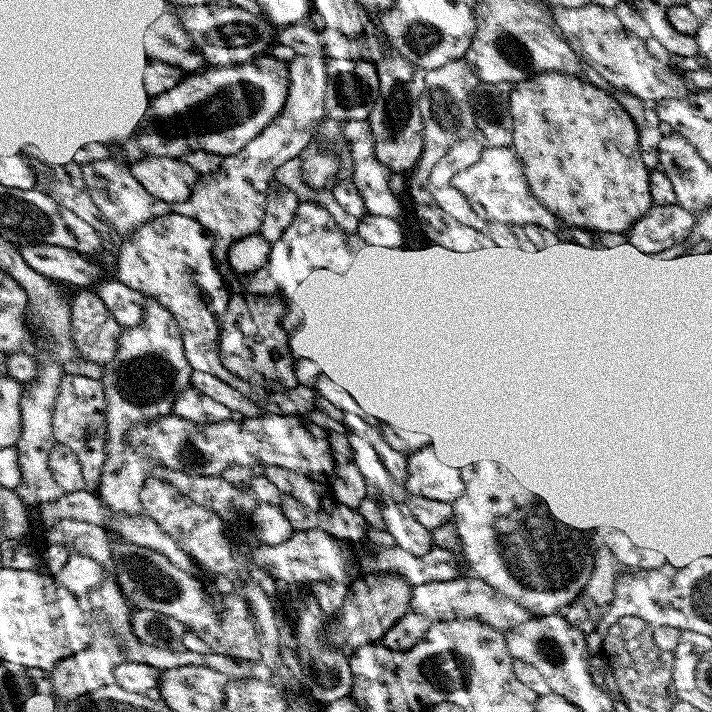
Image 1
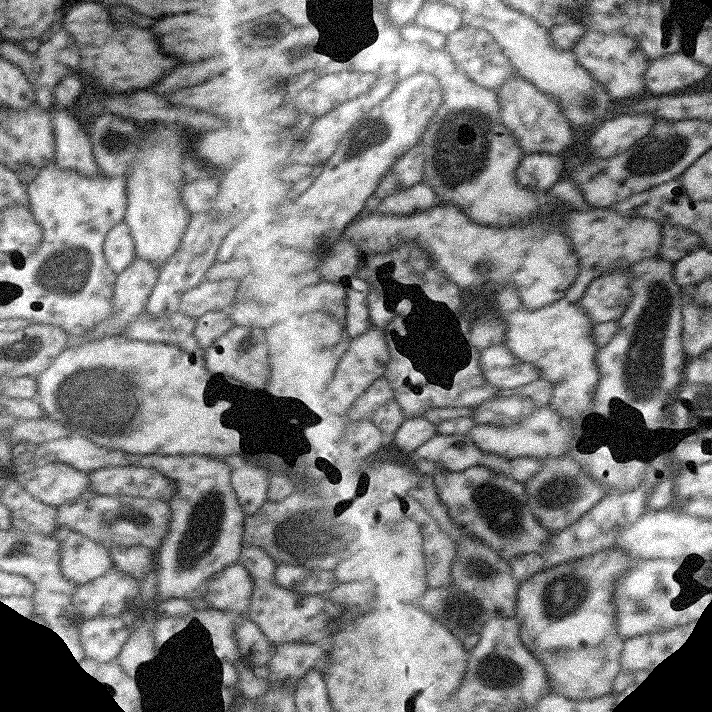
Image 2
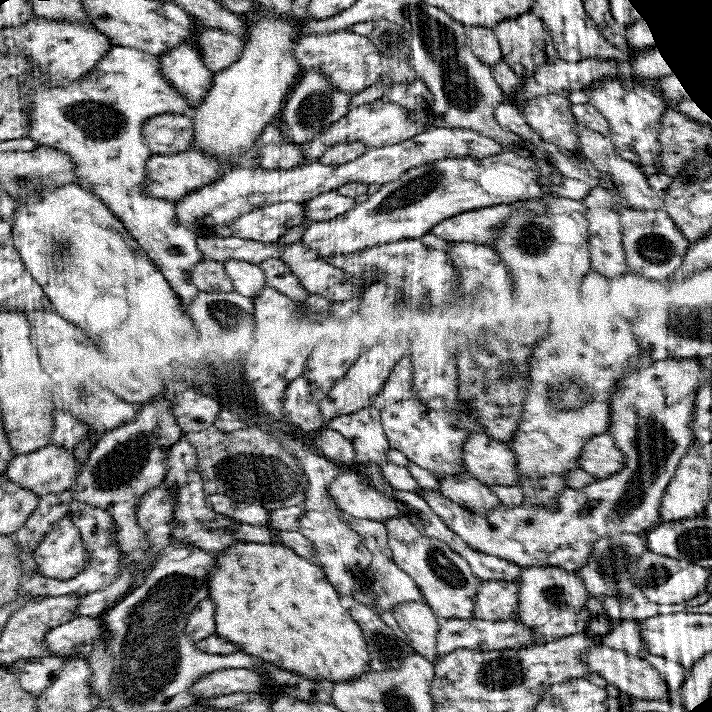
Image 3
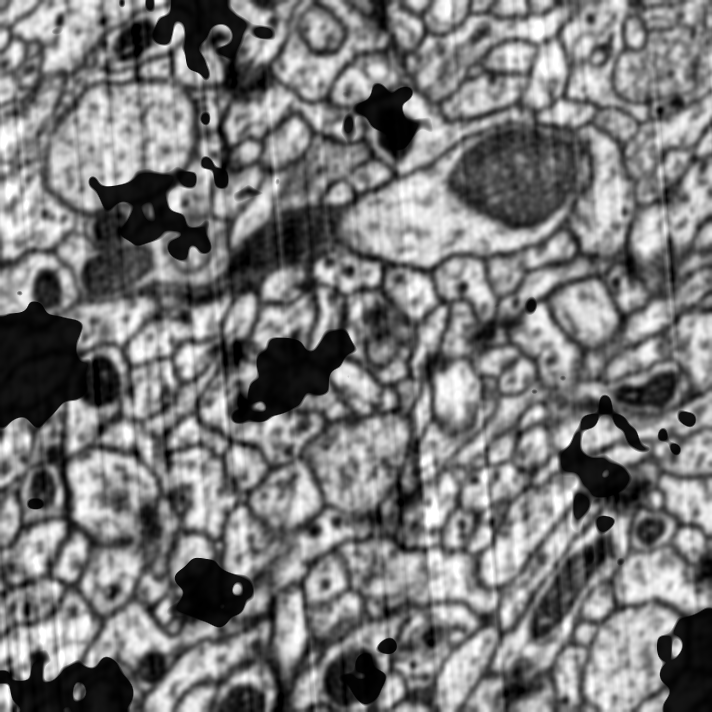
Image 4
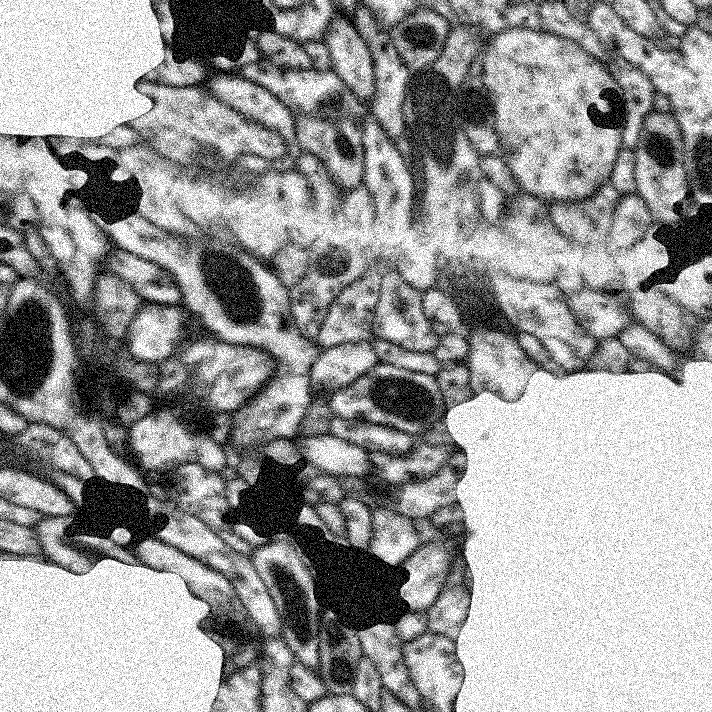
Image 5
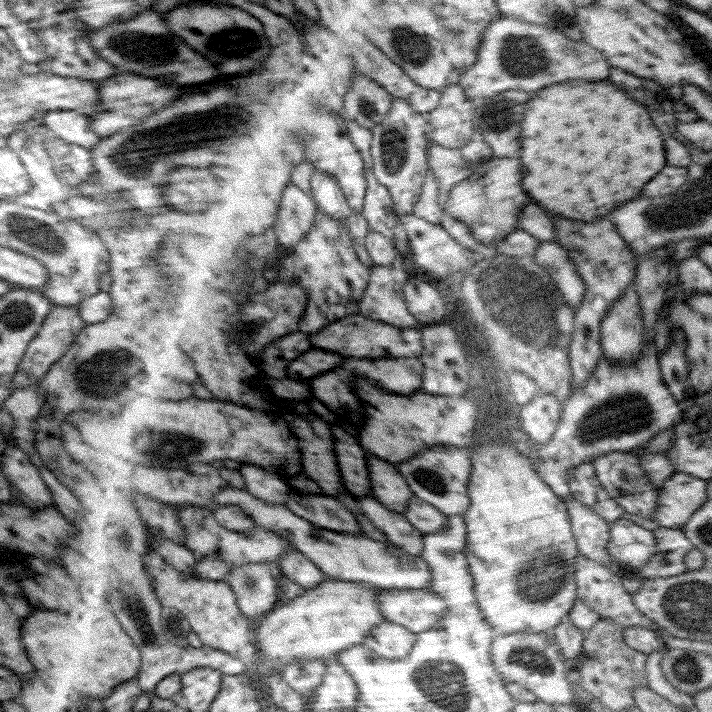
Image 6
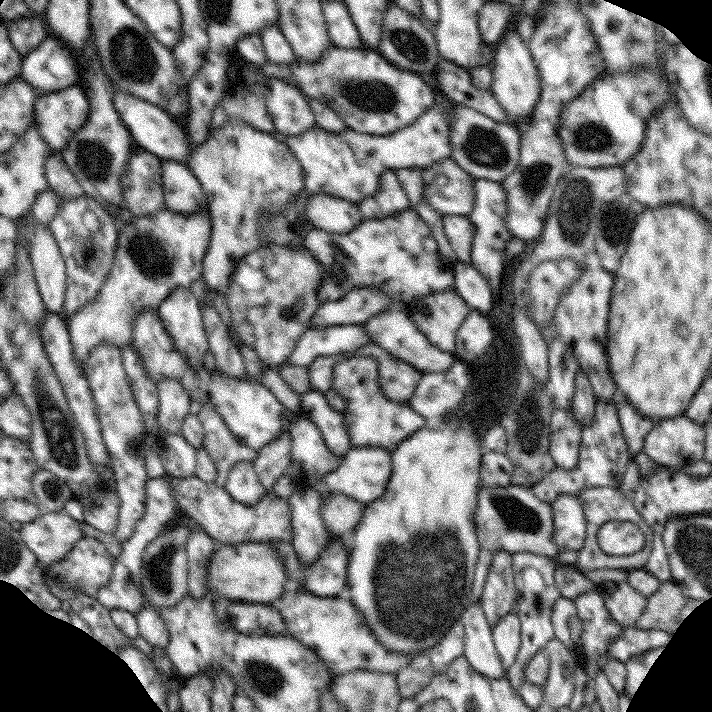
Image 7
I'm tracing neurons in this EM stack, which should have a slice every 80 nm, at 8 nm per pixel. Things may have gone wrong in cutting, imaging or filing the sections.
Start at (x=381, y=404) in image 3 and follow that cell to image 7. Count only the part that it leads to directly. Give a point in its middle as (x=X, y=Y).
(x=394, y=256)

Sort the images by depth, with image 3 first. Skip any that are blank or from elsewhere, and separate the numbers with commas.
3, 6, 2, 1, 7, 4, 5

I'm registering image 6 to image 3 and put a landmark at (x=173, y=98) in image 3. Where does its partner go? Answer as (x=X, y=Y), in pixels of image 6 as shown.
(x=366, y=667)

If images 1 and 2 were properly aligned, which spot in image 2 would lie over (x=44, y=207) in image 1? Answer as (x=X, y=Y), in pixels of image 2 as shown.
(x=655, y=173)

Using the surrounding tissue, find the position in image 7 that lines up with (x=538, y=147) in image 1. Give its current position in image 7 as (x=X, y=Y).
(x=633, y=287)

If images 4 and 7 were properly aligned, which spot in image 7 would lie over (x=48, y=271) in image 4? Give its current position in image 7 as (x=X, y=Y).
(x=610, y=149)

